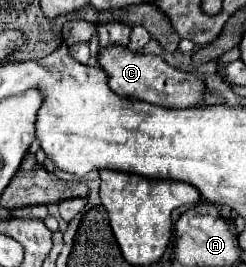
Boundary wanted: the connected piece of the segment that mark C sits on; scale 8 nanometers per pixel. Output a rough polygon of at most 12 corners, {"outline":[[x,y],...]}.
{"outline":[[121,45],[97,53],[111,91],[195,107],[205,83]]}

